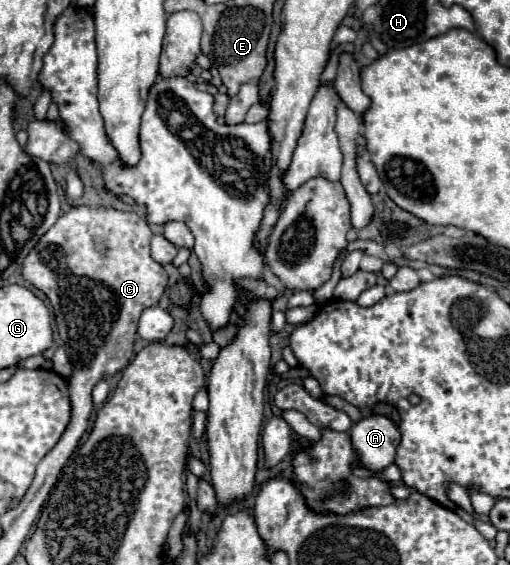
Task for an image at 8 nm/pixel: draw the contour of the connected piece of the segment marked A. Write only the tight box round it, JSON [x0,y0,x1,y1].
[350,413,400,471]

